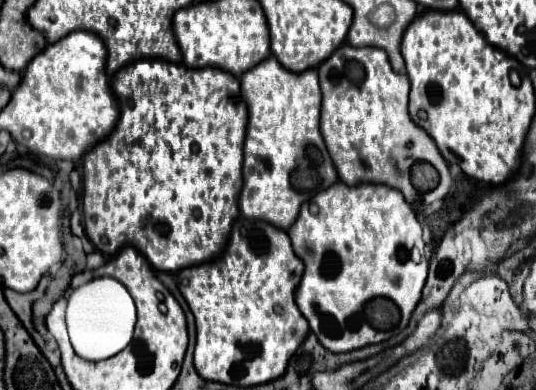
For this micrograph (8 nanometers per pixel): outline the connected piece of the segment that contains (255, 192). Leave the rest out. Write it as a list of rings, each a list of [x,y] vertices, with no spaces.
[[[271,55],[241,75],[241,95],[247,103],[249,123],[239,211],[247,219],[261,219],[287,231],[297,219],[301,203],[337,181],[337,171],[319,133],[317,71],[287,71]]]

